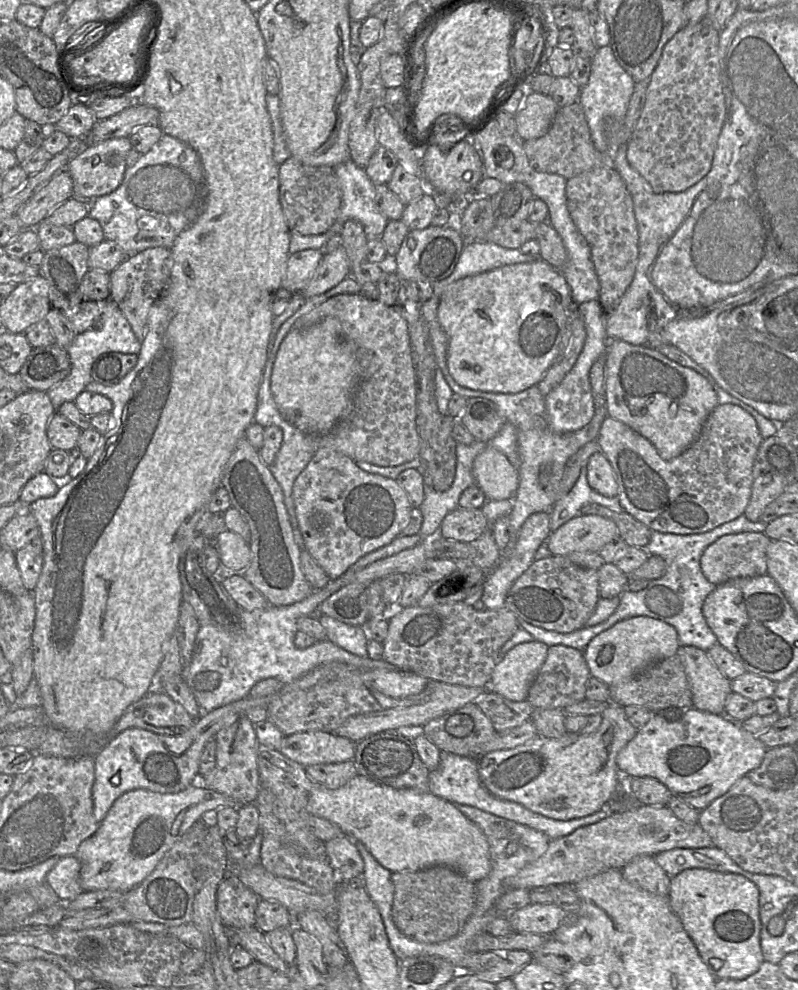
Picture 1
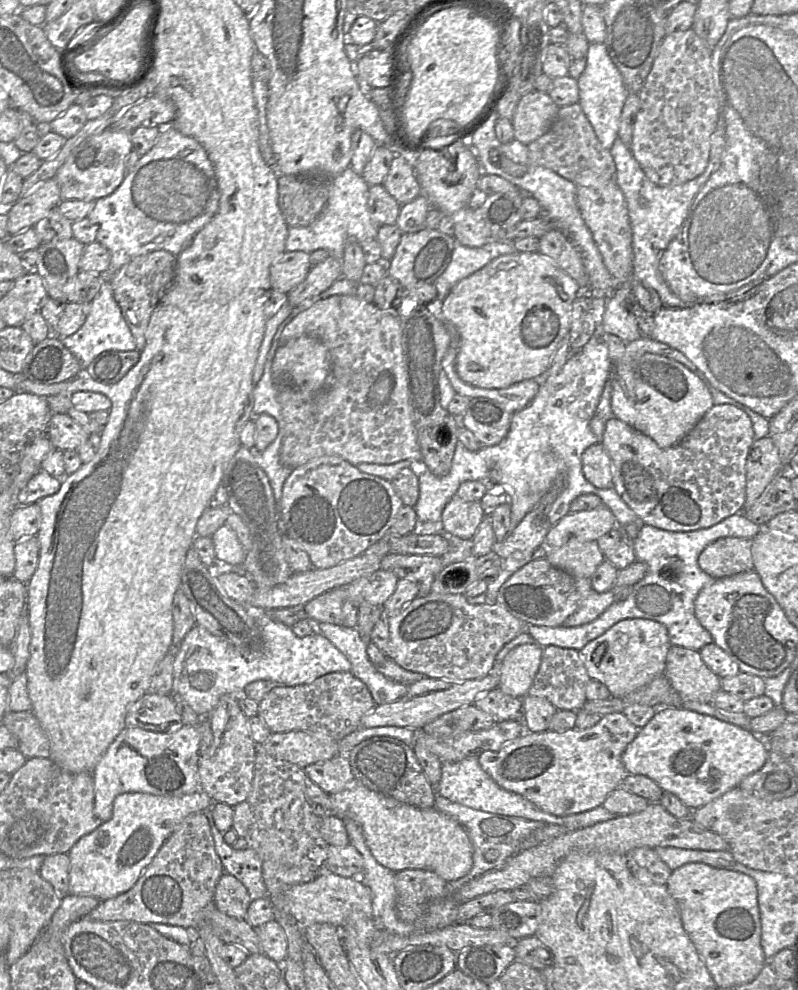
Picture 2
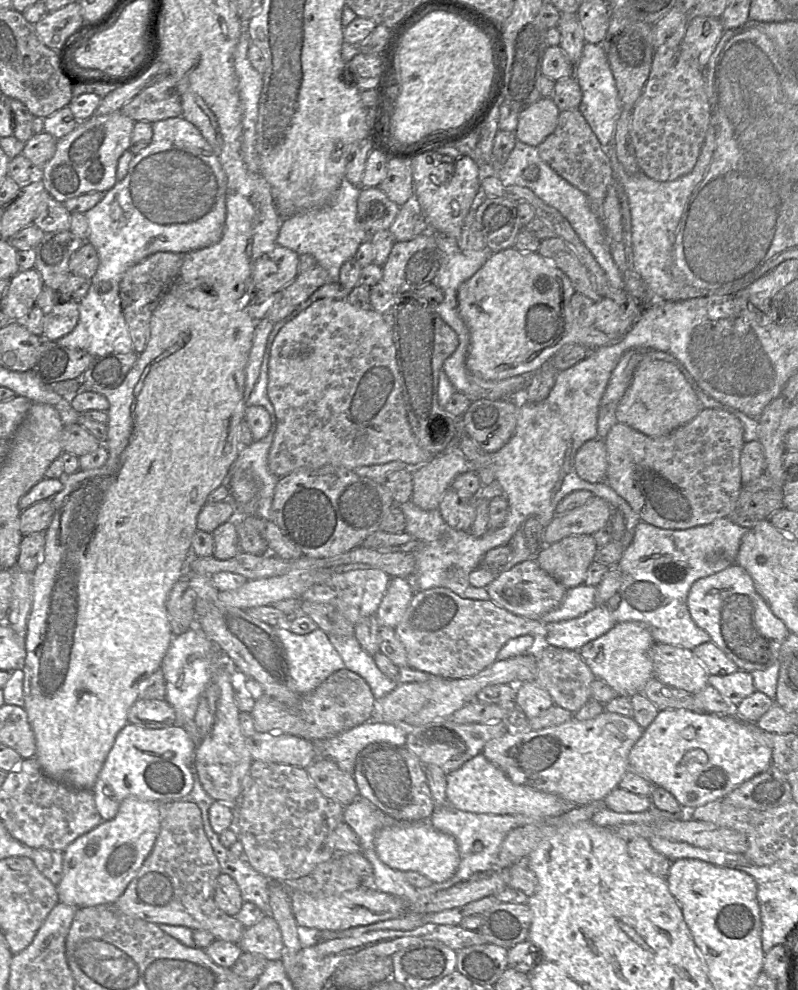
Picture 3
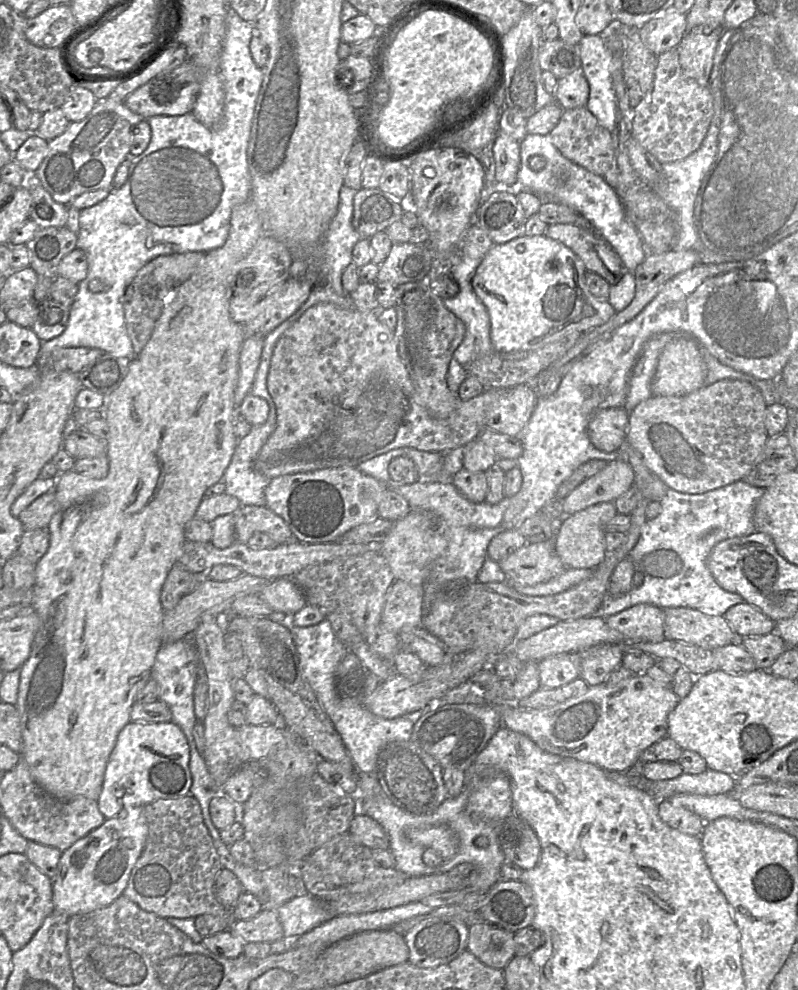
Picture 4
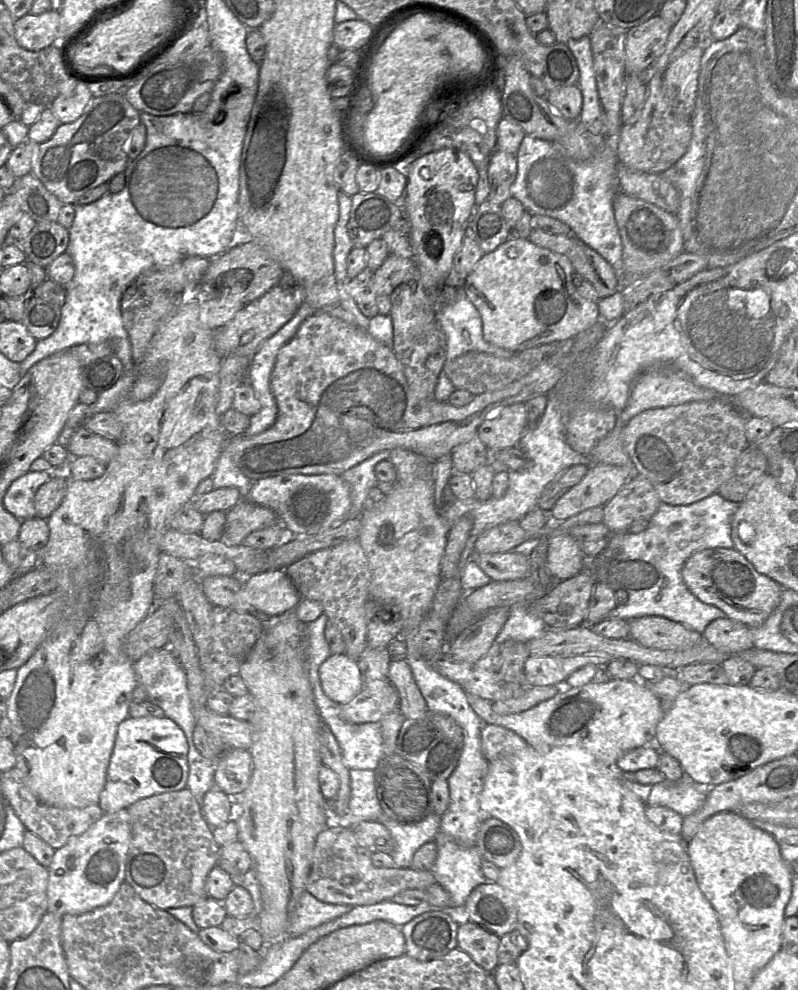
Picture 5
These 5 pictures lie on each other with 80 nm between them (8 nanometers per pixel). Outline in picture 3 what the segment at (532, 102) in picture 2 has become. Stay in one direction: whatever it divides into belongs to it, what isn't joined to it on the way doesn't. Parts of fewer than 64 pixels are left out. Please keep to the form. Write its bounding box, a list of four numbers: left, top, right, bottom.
[516,97,560,146]

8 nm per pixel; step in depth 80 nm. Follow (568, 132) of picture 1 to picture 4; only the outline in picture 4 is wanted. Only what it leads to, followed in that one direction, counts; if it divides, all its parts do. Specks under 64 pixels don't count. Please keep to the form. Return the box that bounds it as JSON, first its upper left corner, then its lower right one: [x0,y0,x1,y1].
[549,106,616,177]

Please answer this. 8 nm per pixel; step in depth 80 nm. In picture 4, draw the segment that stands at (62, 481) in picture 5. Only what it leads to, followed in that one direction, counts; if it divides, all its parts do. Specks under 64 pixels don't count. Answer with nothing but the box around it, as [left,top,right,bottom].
[18,490,58,531]

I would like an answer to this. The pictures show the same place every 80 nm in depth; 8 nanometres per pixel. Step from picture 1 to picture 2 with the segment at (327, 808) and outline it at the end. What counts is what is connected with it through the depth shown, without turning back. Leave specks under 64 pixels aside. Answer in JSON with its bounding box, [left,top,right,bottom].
[329,782,473,882]

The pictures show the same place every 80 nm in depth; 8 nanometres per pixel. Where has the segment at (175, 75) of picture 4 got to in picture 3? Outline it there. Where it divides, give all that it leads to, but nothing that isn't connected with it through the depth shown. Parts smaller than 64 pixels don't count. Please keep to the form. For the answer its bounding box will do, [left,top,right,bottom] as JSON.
[121,74,182,123]

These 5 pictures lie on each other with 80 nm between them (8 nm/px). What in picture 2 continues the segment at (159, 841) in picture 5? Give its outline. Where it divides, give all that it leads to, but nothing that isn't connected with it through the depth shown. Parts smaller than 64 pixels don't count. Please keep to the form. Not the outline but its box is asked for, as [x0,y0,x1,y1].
[87,812,263,954]

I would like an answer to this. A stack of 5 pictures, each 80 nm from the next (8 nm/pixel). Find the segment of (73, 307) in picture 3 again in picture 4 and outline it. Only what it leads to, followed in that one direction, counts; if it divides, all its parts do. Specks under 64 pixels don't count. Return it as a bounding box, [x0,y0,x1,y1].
[31,300,70,342]

